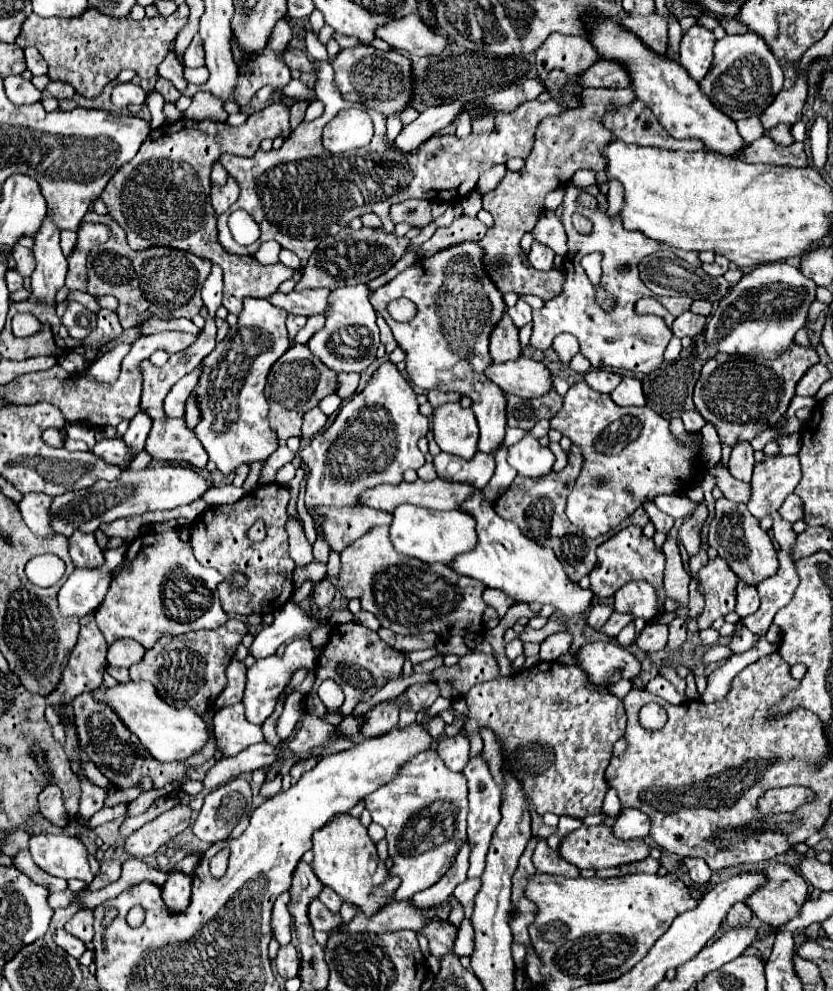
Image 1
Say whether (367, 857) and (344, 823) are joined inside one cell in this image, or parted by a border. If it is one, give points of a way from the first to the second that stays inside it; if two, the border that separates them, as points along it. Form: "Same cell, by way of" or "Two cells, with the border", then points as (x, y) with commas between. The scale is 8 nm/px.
Same cell, by way of (350, 840)

